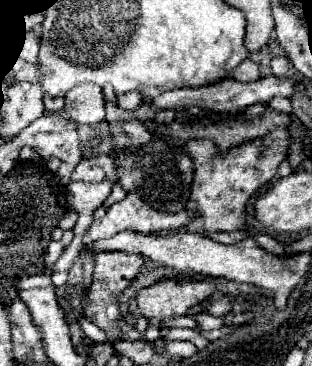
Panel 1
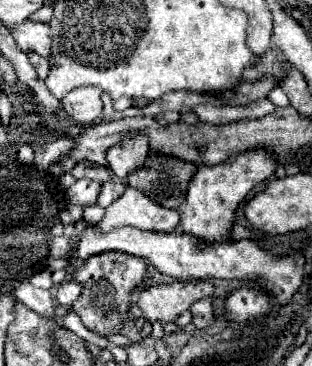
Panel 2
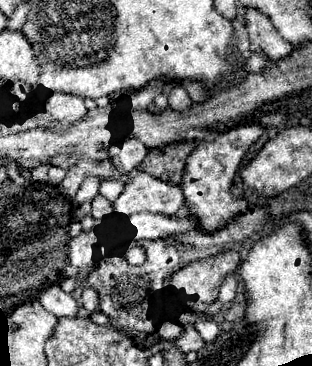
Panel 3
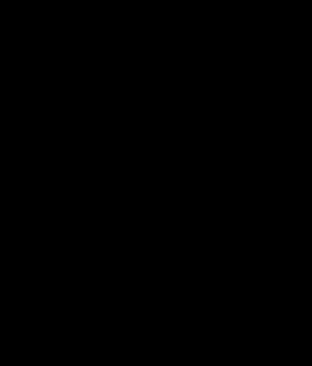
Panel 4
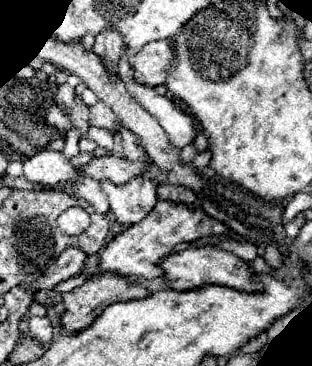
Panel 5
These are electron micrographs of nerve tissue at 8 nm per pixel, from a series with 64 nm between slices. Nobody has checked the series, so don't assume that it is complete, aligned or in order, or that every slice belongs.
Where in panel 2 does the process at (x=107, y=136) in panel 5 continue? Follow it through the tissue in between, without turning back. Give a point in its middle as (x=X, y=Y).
(x=85, y=193)

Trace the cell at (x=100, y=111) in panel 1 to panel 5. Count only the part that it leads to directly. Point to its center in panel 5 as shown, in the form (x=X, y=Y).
(x=149, y=66)

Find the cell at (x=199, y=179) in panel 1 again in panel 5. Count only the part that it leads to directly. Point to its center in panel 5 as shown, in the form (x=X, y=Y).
(x=139, y=250)

